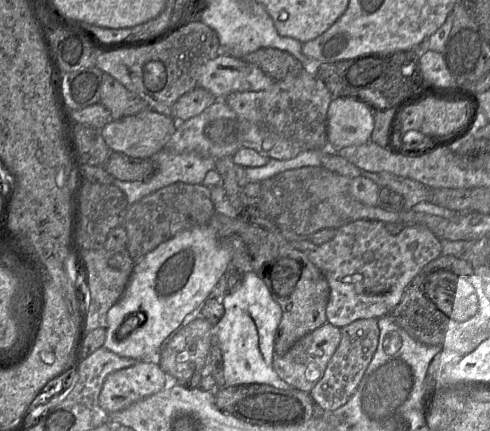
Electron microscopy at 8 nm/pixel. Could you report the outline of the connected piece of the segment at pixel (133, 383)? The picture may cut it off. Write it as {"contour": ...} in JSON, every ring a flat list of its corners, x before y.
{"contour":[[159,354,150,360,137,361,135,365,115,371,105,379,99,395,99,404,107,413,126,409,133,403,164,389,166,373,159,366]]}

